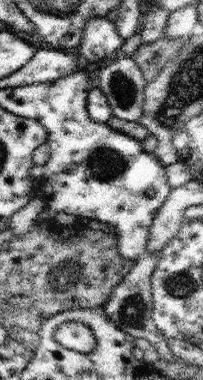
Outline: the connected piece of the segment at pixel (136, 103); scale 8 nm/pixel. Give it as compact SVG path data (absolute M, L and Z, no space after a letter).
M117 56L96 71L96 86L107 96L116 117L137 121L145 103L145 77L139 65L127 56Z

